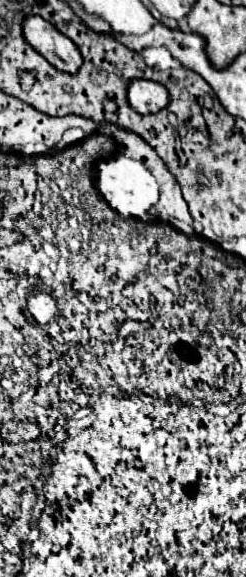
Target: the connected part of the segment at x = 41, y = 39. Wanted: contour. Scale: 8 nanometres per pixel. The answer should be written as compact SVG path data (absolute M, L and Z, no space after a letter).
M26 16L22 20L22 34L24 40L54 68L62 72L78 72L82 66L82 56L76 44L62 36L62 32L58 32L42 16Z

